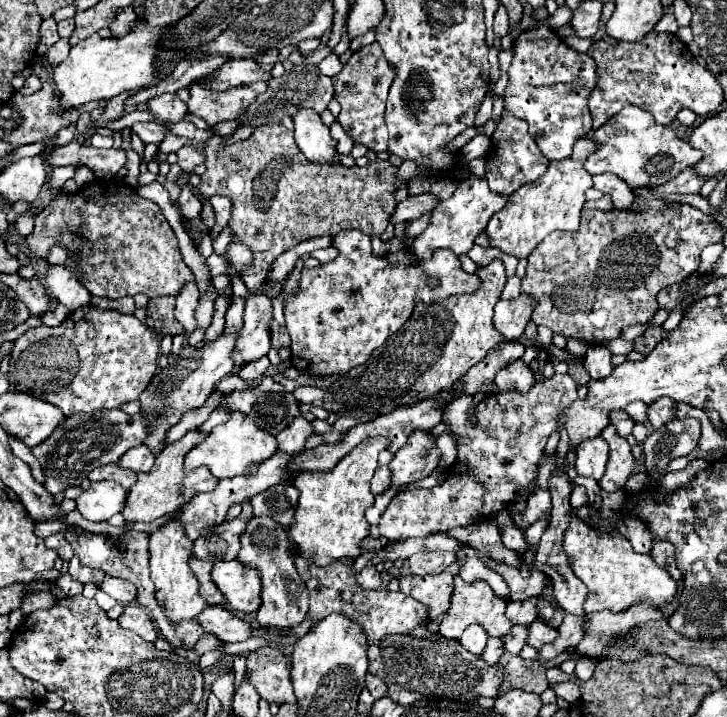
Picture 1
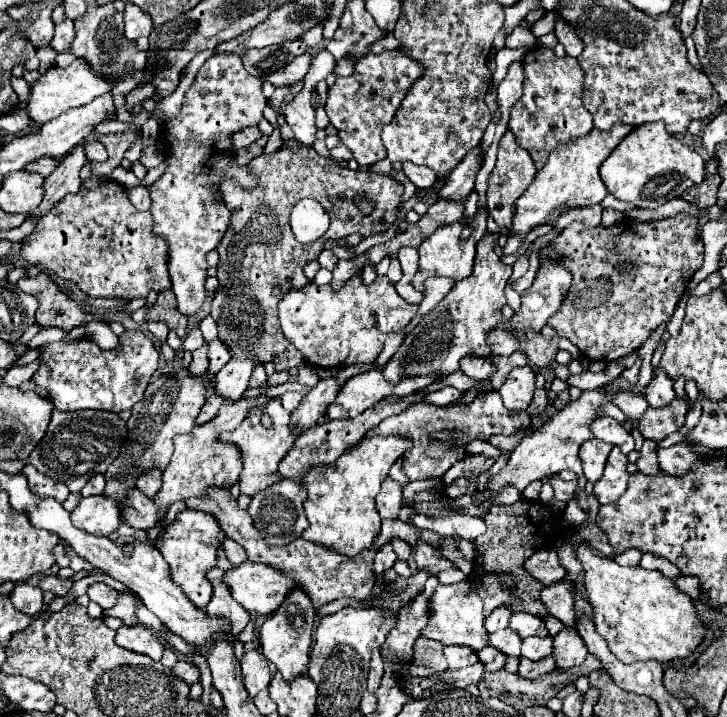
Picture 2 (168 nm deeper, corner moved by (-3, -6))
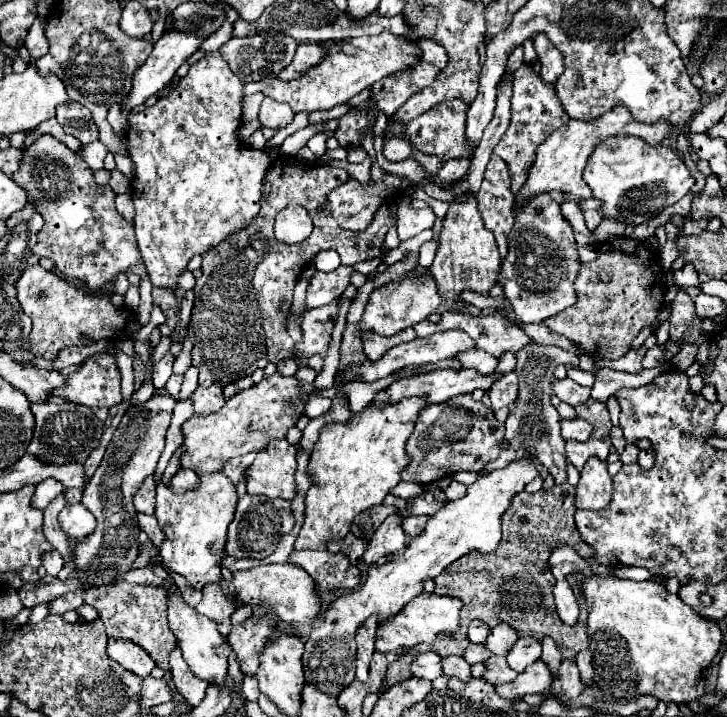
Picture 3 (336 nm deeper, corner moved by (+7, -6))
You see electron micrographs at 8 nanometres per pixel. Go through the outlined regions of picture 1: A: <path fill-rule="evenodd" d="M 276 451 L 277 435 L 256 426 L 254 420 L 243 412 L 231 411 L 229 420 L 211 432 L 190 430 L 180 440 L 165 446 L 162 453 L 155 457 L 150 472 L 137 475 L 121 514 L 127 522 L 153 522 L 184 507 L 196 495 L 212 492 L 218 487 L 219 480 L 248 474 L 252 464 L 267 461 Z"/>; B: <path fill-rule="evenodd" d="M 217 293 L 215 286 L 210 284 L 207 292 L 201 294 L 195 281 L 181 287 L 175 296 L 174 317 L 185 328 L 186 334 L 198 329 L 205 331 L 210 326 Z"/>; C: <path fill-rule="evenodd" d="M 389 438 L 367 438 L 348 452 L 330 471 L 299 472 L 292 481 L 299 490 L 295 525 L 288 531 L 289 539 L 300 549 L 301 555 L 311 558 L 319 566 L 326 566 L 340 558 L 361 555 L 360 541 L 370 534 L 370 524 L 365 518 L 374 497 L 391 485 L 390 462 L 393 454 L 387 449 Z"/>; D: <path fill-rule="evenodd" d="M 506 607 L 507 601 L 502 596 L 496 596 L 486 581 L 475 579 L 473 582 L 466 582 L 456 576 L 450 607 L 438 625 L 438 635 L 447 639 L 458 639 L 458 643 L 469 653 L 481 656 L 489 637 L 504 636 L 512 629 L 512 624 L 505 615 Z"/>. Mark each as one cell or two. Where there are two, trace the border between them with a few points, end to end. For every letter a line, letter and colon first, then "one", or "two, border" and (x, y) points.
A: two, border (209, 432), (184, 457), (183, 467), (187, 471), (195, 467), (205, 466), (219, 479)
B: two, border (201, 294), (194, 311), (197, 329)
C: two, border (386, 449), (378, 455), (377, 465), (370, 480), (370, 490), (374, 496)
D: two, border (489, 636), (479, 625), (471, 624), (456, 638)

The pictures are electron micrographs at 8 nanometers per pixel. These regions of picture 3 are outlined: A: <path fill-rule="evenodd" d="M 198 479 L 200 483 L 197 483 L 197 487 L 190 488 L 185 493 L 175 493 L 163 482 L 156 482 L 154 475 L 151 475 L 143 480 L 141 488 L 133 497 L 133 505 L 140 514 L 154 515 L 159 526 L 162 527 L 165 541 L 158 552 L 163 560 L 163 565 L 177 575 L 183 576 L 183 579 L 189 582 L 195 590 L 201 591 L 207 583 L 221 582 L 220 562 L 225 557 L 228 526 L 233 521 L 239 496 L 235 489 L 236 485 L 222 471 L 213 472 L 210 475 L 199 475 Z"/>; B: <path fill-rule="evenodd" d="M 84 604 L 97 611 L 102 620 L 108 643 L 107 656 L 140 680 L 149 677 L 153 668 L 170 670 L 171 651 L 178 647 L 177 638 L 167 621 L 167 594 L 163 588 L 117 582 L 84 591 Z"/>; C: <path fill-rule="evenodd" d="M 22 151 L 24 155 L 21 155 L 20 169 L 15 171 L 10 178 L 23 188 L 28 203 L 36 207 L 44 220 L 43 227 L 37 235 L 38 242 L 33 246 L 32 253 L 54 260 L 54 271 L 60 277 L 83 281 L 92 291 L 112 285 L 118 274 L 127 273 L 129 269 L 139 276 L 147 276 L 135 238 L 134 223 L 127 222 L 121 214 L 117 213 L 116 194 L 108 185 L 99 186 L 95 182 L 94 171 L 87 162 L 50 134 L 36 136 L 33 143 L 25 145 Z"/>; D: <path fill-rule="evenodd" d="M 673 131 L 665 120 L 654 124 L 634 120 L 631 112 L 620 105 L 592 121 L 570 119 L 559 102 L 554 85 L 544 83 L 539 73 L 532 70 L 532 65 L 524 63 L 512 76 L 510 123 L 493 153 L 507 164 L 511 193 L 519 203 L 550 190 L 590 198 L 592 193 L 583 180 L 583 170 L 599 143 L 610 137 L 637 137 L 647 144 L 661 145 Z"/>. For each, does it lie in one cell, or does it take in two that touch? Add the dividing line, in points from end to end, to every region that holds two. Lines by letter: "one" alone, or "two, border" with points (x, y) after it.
A: two, border (158, 482), (155, 487), (154, 514)
B: two, border (108, 639), (113, 637), (136, 643), (152, 659), (156, 666)
C: one
D: two, border (569, 118), (536, 148), (533, 163), (529, 168), (525, 182), (517, 192), (516, 199)

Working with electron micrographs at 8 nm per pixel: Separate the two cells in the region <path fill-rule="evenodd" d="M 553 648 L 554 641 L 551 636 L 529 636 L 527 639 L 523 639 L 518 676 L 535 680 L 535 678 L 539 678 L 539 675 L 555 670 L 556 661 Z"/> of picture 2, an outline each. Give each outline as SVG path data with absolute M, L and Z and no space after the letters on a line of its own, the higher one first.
M529 636L523 639L520 656L529 660L539 661L553 654L554 641L551 636Z
M554 654L547 656L547 658L542 658L539 661L529 660L528 658L520 659L518 676L522 676L523 679L535 680L535 678L539 678L539 675L556 669Z

